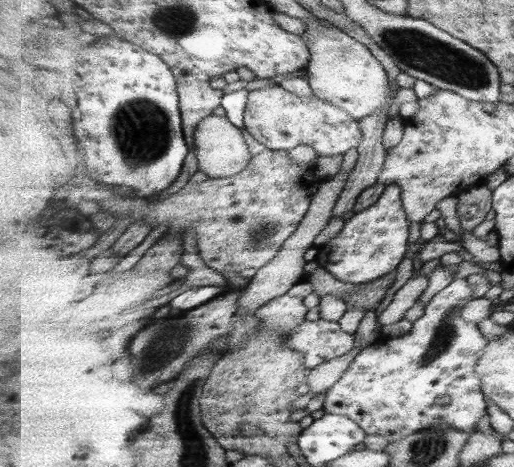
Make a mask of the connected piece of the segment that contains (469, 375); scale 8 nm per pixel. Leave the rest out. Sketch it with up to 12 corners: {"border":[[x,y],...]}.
{"border":[[455,279],[327,392],[391,443],[489,416],[490,343]]}

